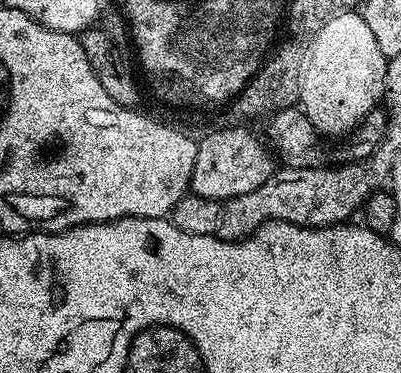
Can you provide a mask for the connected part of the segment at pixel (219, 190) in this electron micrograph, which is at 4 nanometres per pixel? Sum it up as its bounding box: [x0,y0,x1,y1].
[190,126,274,201]

